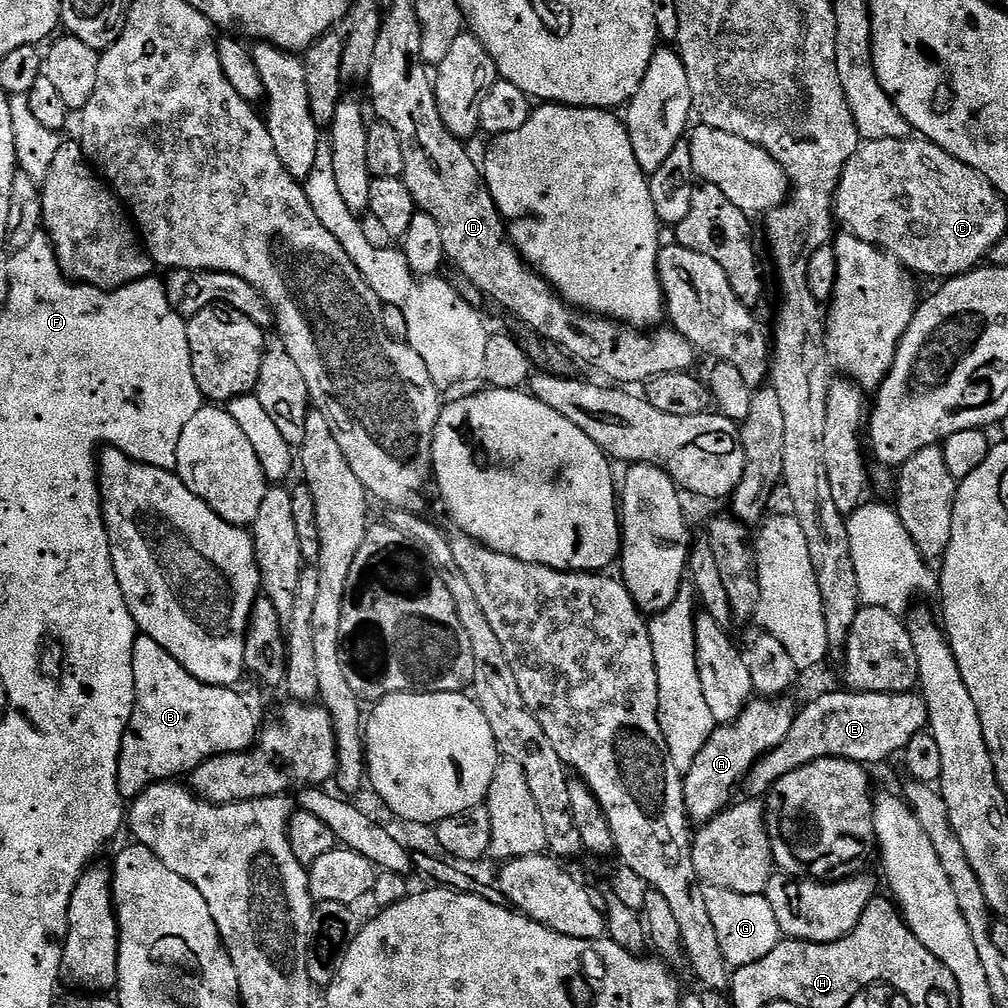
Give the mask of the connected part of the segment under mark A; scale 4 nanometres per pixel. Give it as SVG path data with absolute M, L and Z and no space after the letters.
M753 698L745 706L742 714L732 724L722 724L713 728L706 746L698 750L698 758L694 758L694 766L683 773L684 805L688 811L689 821L703 826L713 820L718 813L733 803L732 795L736 787L743 785L748 779L748 773L755 764L766 755L773 752L786 734L790 734L792 724L796 721L797 709L792 708L788 698Z

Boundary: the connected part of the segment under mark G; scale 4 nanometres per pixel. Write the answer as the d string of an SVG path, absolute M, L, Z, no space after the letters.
M705 887L704 897L706 910L710 910L714 930L718 933L722 954L733 969L750 966L750 962L766 958L766 954L770 954L770 950L774 950L774 946L780 944L782 933L778 926L778 918L774 918L774 910L770 910L767 895L751 896L738 894L734 890Z

